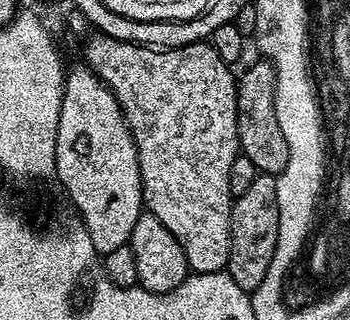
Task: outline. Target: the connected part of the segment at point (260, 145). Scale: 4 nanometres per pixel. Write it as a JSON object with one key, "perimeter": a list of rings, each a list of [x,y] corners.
{"perimeter":[[[257,60],[237,79],[238,83],[238,145],[241,157],[252,160],[259,174],[284,172],[288,162],[288,140],[280,132],[280,120],[276,120],[274,99],[274,66],[268,60]]]}

